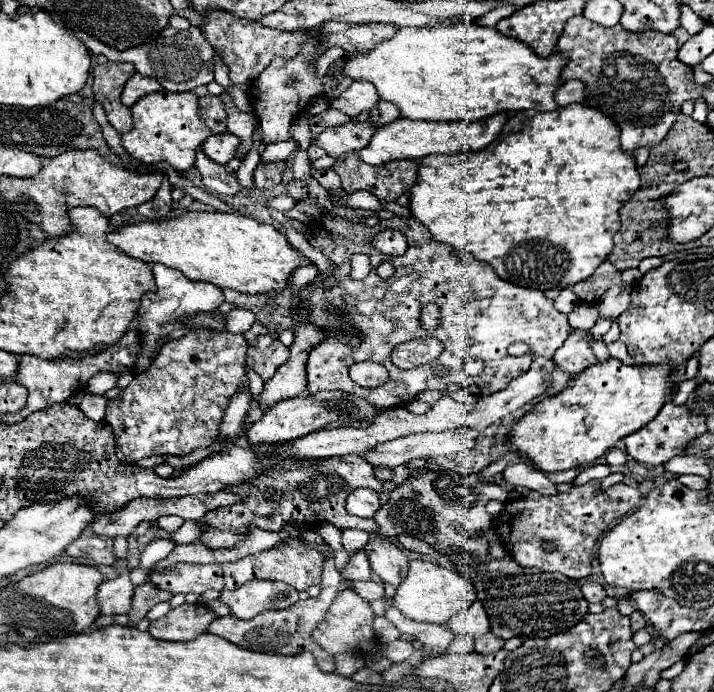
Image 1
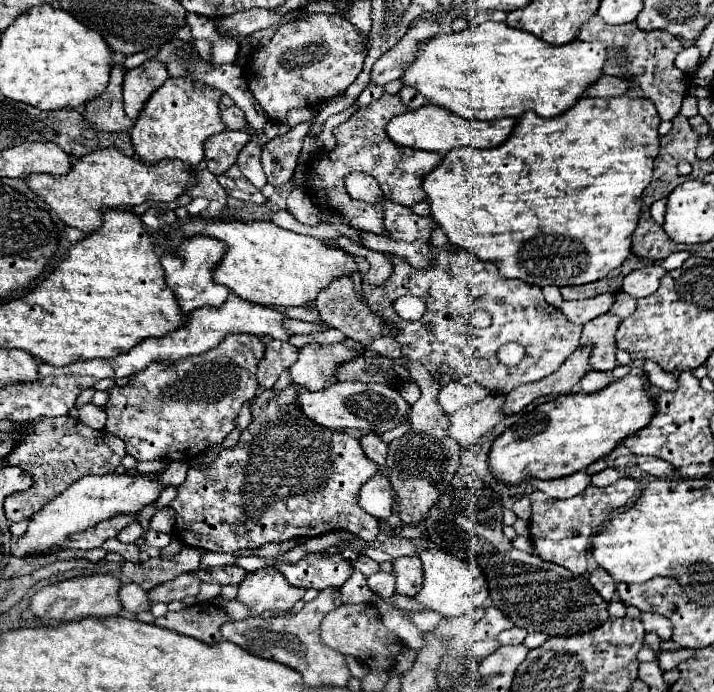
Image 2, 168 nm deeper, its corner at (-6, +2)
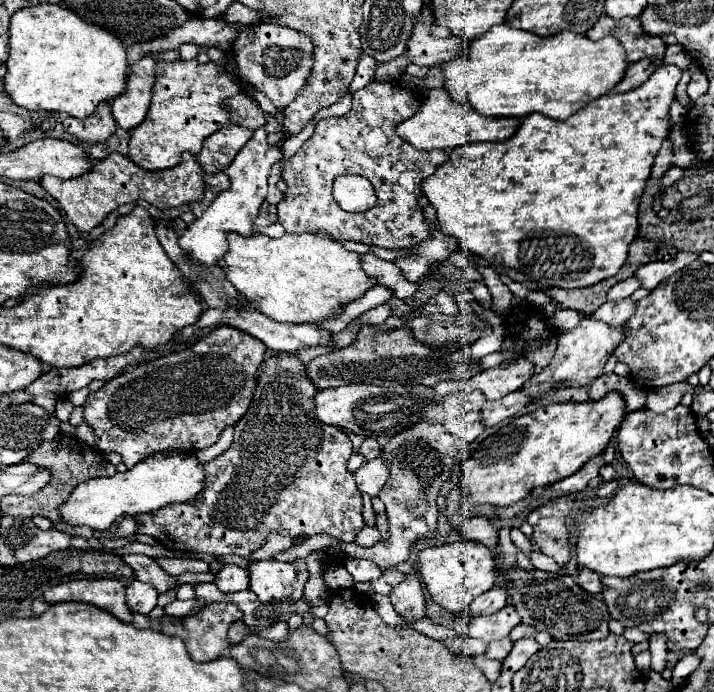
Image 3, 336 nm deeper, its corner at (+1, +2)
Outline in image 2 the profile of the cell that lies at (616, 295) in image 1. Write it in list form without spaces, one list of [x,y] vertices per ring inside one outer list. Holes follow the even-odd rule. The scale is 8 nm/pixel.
[[[645,265],[645,267],[629,273],[623,279],[623,291],[637,297],[637,299],[647,297],[657,291],[659,281],[665,273],[667,273],[667,269],[663,269],[661,265]]]

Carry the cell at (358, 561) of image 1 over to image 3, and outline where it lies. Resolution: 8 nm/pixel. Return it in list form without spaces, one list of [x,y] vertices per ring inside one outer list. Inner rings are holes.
[[[350,557],[344,563],[344,567],[350,571],[350,575],[354,577],[356,583],[358,581],[372,581],[372,579],[376,579],[376,577],[382,575],[380,567],[376,563],[372,563],[372,561],[368,561],[368,559],[352,559]]]

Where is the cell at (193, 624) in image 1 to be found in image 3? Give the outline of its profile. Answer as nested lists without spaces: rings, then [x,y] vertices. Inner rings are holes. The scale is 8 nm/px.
[[[214,603],[214,605],[206,605],[204,609],[200,609],[198,613],[194,615],[188,615],[188,617],[182,617],[182,619],[172,619],[172,617],[166,617],[166,619],[160,619],[160,631],[166,633],[166,635],[176,635],[180,637],[186,647],[188,647],[188,653],[194,661],[202,663],[202,661],[212,661],[216,657],[220,657],[226,649],[228,649],[228,627],[242,619],[242,611],[236,607],[236,605],[228,605],[228,603]]]

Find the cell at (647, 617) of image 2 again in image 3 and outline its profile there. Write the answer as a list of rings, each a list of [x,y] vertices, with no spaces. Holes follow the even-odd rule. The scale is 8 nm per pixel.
[[[654,633],[654,635],[650,635],[648,641],[650,641],[650,653],[652,653],[652,669],[662,671],[666,667],[668,637],[666,637],[666,633]]]

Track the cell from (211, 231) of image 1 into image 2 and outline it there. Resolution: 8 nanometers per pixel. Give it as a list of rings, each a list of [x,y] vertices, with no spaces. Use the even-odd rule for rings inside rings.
[[[191,219],[191,223],[181,227],[181,233],[175,235],[179,241],[185,237],[191,237],[195,233],[207,233],[213,235],[221,241],[227,243],[229,253],[225,253],[223,261],[215,267],[215,281],[219,285],[225,285],[235,293],[237,297],[257,303],[263,307],[305,307],[307,303],[315,301],[321,291],[325,291],[335,279],[349,277],[355,271],[359,271],[353,255],[343,251],[341,247],[331,247],[321,239],[307,237],[307,235],[297,235],[293,231],[281,229],[275,223],[267,221],[255,221],[255,223],[245,223],[245,221],[217,221],[217,219]]]

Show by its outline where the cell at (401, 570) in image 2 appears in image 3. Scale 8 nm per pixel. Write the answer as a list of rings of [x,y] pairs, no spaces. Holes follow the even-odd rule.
[[[408,573],[404,583],[396,585],[392,589],[392,605],[396,607],[396,611],[400,615],[404,615],[406,623],[410,623],[412,619],[424,617],[426,615],[426,601],[424,601],[424,591],[422,591],[422,583],[418,579],[416,573]]]

